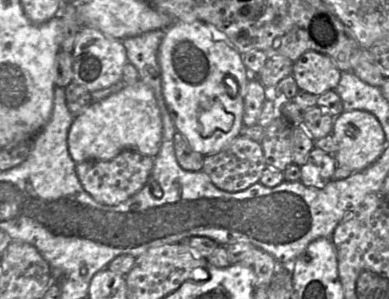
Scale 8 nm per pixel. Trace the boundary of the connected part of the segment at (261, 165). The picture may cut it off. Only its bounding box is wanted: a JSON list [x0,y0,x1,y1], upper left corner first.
[202,135,268,192]

